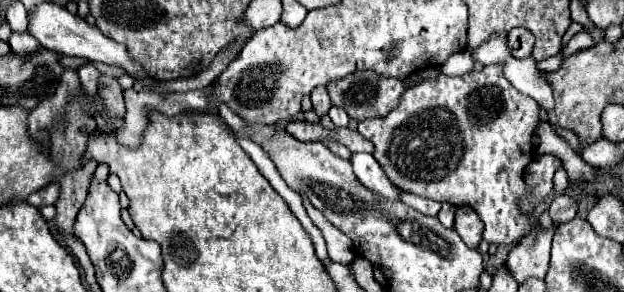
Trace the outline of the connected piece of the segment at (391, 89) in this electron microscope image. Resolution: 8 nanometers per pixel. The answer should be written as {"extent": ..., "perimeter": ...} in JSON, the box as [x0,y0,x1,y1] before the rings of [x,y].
{"extent":[326,70,406,122],"perimeter":[[[362,70],[362,72],[352,72],[350,76],[344,76],[340,80],[334,80],[326,88],[334,106],[342,106],[350,118],[362,122],[362,120],[386,116],[388,112],[392,112],[400,104],[406,84],[398,78],[378,76],[374,70]]]}

